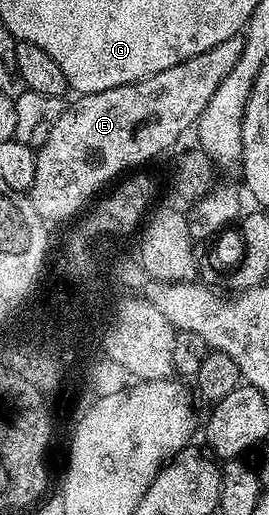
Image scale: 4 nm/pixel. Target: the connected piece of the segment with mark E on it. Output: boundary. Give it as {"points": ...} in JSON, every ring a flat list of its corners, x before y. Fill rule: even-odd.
{"points":[[238,33,181,64,167,68,165,72,101,93,82,94,72,105,70,103,51,125,36,153,37,169,29,197,37,214,51,224,71,217,74,219,105,188,105,184,110,185,127,171,140,167,137,165,171,147,185,129,194,127,209,97,241,58,243,47,244,38,242,33]]}

